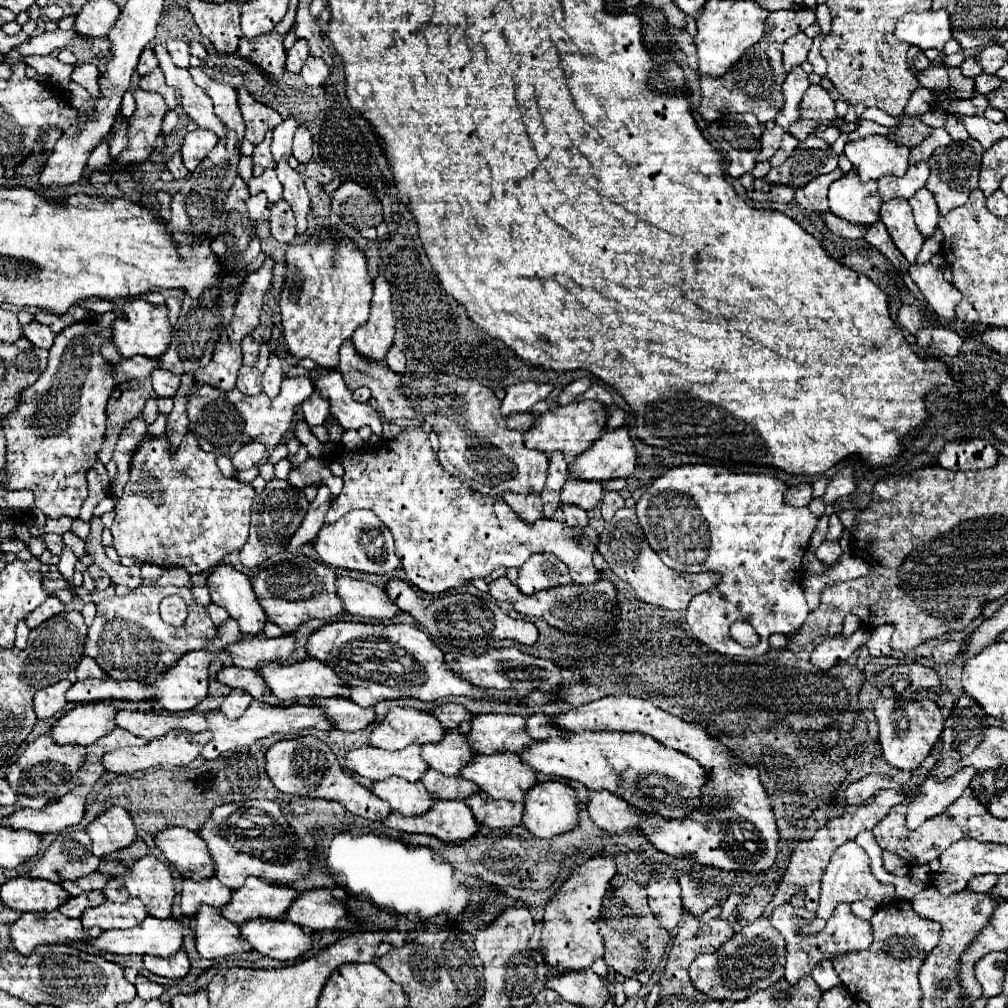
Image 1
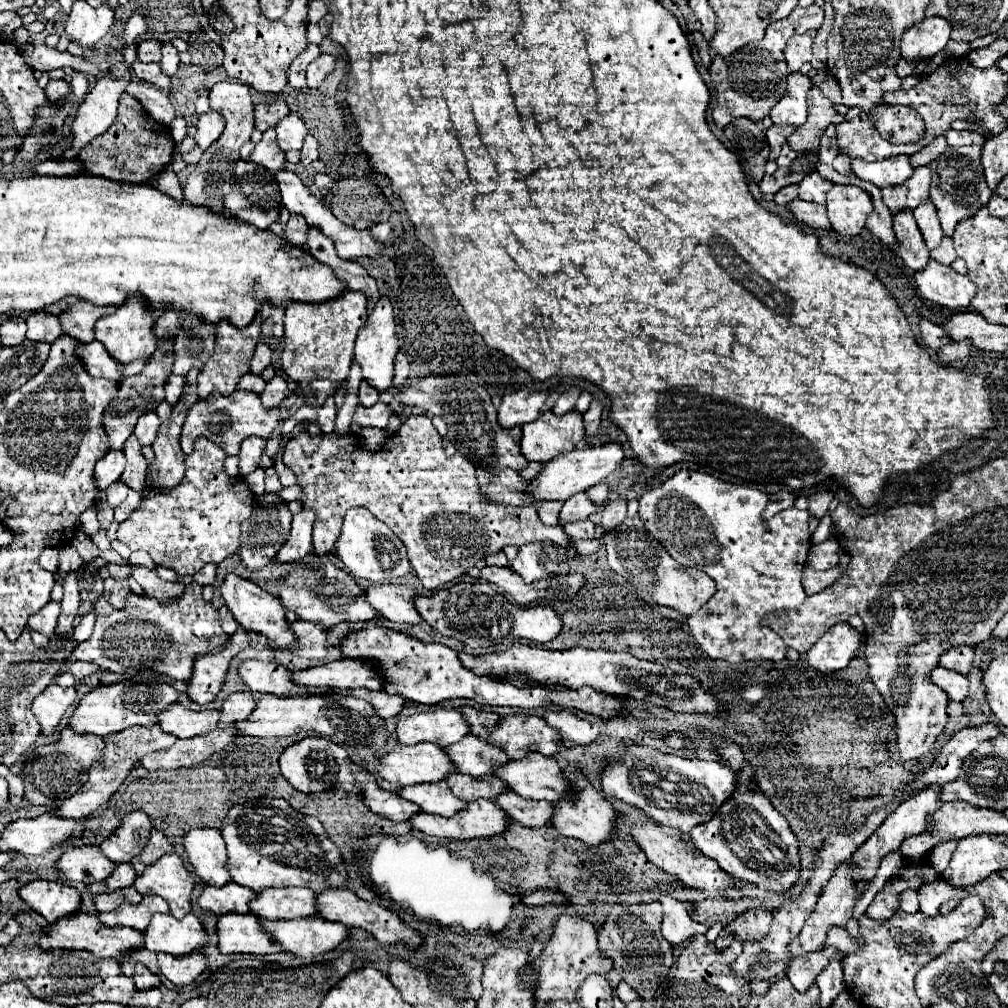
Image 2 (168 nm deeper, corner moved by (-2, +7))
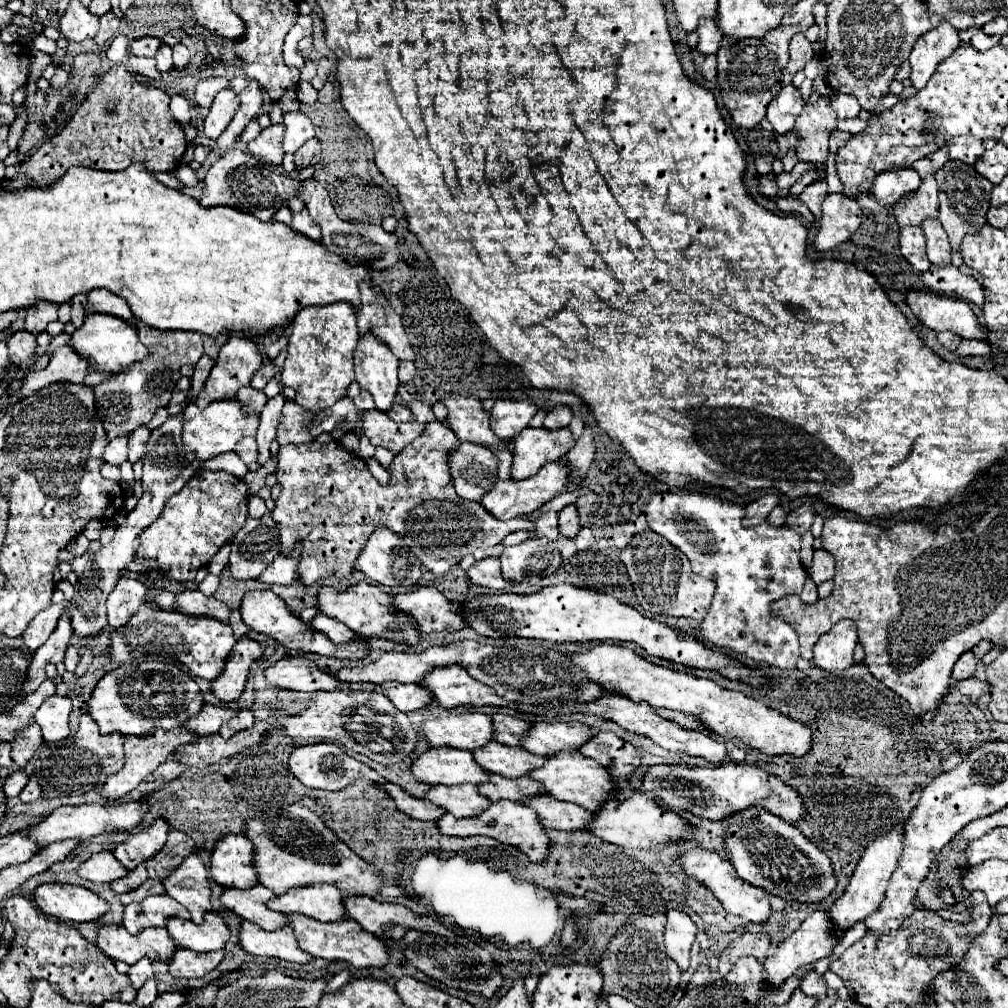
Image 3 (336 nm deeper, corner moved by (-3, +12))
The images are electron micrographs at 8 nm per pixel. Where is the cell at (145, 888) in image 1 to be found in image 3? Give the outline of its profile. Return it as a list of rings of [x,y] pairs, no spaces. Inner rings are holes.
[[[196,853],[188,855],[176,869],[172,869],[170,877],[162,879],[162,885],[172,899],[188,909],[192,923],[200,923],[202,915],[212,909],[208,871]]]

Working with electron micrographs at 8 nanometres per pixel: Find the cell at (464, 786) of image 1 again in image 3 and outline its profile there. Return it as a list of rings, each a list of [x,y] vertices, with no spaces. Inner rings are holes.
[[[496,773],[490,775],[488,781],[478,785],[478,793],[488,797],[490,801],[500,801],[500,799],[510,799],[510,801],[522,801],[528,795],[538,795],[544,793],[536,781],[530,777],[518,777],[518,779],[506,779]]]

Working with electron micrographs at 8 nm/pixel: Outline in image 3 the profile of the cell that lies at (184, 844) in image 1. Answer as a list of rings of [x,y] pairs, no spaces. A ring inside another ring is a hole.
[[[222,835],[210,855],[212,879],[222,887],[248,889],[256,885],[252,869],[252,843],[244,835]]]

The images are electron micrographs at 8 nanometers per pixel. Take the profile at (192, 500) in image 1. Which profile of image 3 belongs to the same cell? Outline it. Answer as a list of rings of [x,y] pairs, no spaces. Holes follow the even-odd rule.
[[[202,469],[194,475],[184,491],[176,493],[164,505],[160,517],[140,533],[136,557],[156,559],[158,565],[174,581],[192,581],[196,571],[204,567],[214,553],[230,543],[248,519],[248,487],[242,479],[226,471]]]

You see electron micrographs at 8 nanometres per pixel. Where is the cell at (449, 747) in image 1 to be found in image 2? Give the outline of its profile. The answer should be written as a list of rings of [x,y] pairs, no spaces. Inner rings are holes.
[[[469,734],[457,744],[447,746],[445,752],[455,762],[461,774],[469,774],[475,778],[493,774],[495,766],[503,766],[503,762],[509,762],[507,754],[503,754],[499,746],[491,746],[489,742],[483,742],[473,734]]]

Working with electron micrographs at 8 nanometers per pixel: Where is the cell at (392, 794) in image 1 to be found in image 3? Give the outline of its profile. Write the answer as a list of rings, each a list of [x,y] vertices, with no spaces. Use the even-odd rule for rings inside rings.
[[[434,785],[426,793],[426,799],[454,817],[474,817],[490,805],[490,801],[478,793],[476,785]]]

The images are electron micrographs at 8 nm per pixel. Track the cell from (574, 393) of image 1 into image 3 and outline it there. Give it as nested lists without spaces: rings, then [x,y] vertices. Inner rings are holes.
[[[560,405],[560,407],[554,407],[546,419],[544,419],[544,427],[546,429],[558,429],[558,427],[564,427],[568,425],[572,419],[572,409],[566,407],[566,405]]]

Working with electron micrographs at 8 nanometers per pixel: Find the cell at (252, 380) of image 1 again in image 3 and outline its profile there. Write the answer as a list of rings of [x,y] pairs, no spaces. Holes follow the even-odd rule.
[[[250,385],[242,387],[242,389],[236,393],[236,397],[238,397],[238,401],[240,401],[246,409],[252,409],[254,413],[260,413],[260,409],[264,407],[264,401],[266,401],[264,391],[258,391],[258,389],[250,387]]]

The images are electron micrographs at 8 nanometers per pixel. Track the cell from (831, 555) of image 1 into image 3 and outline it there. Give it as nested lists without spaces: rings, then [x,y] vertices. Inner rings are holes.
[[[816,549],[814,551],[814,561],[812,561],[812,567],[810,567],[810,575],[812,575],[814,583],[820,585],[822,581],[832,579],[834,573],[836,573],[836,567],[834,567],[832,553],[828,553],[826,549]]]

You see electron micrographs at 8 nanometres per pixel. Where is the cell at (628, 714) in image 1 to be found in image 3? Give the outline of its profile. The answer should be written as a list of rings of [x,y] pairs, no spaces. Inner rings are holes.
[[[746,807],[730,813],[722,819],[724,825],[724,847],[728,861],[736,869],[738,877],[754,887],[762,887],[782,899],[794,899],[800,903],[822,901],[836,885],[830,861],[826,855],[806,839],[794,825],[772,815],[762,807]]]

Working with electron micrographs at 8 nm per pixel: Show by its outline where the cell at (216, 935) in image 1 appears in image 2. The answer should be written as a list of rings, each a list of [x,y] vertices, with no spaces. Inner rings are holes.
[[[225,914],[217,924],[219,950],[223,954],[277,954],[285,952],[261,926],[255,914]]]

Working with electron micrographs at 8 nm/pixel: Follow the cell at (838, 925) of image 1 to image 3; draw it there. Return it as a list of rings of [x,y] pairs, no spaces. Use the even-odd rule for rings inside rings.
[[[808,971],[802,979],[800,979],[800,989],[806,995],[818,995],[818,999],[826,997],[826,983],[822,979],[822,975],[818,975],[816,971]]]

